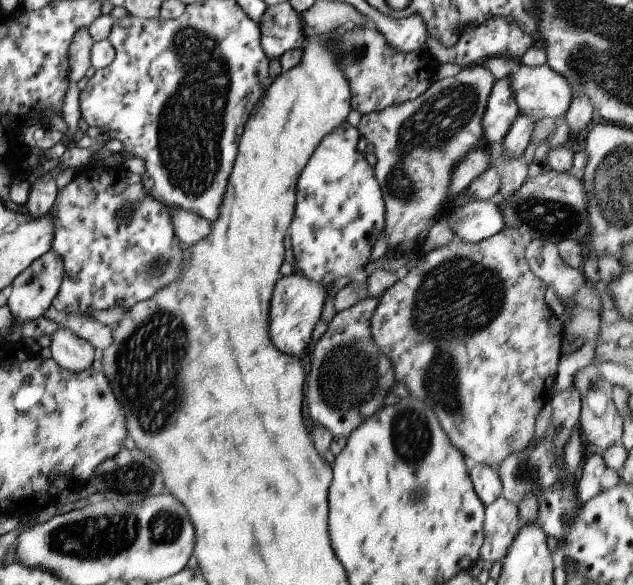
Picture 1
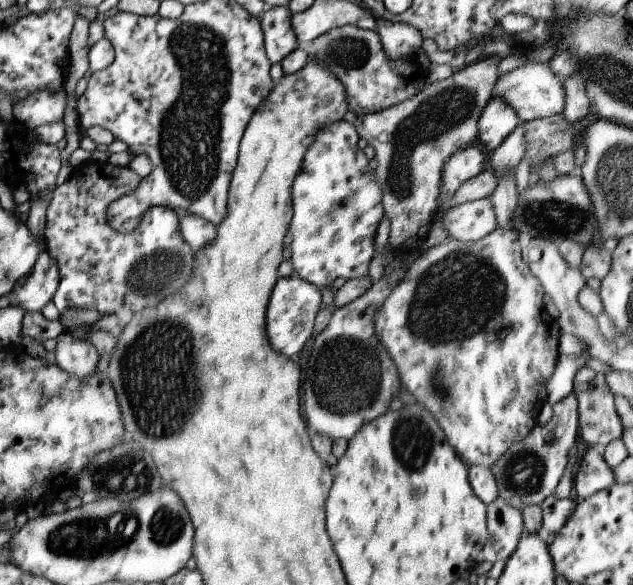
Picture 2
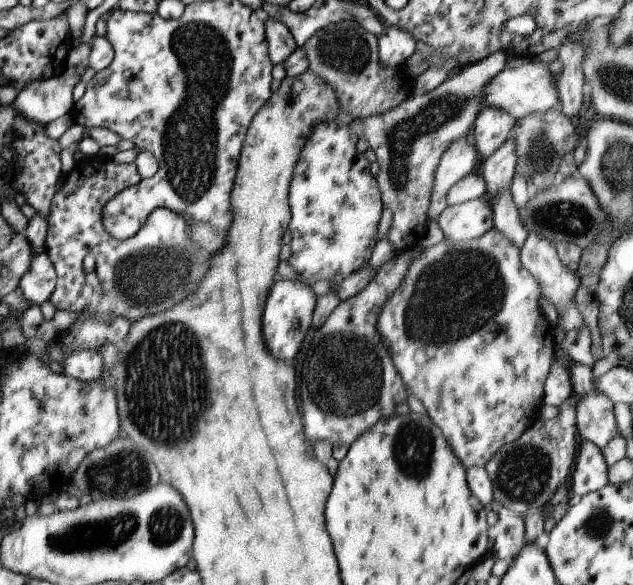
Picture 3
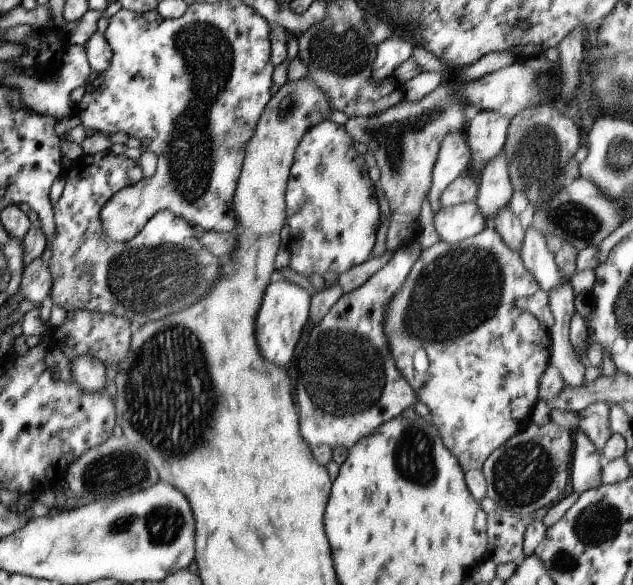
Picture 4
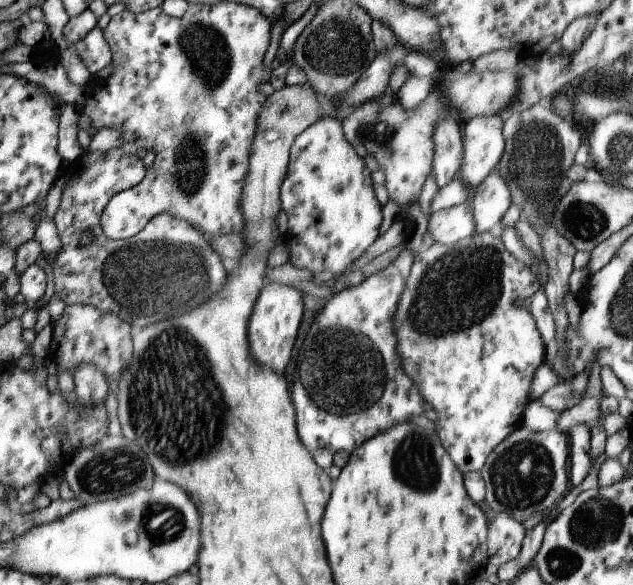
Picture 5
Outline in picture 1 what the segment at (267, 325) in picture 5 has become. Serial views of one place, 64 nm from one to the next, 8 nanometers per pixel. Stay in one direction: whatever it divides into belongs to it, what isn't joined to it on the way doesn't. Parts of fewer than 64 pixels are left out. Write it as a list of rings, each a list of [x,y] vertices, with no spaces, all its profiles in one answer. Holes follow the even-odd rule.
[[[291,274],[283,276],[277,280],[273,294],[271,294],[271,304],[269,304],[269,338],[271,344],[285,354],[297,356],[301,354],[303,348],[311,342],[311,330],[319,322],[321,316],[321,306],[323,300],[327,298],[323,286],[319,286],[313,280],[307,280],[301,274]]]

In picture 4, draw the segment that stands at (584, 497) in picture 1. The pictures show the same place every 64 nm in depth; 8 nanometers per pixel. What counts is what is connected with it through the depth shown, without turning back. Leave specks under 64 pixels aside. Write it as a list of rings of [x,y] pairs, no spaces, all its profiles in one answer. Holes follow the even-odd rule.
[[[577,430],[573,434],[573,454],[569,464],[569,484],[573,492],[583,494],[589,488],[601,486],[601,464],[599,464],[599,452],[593,446],[593,442]]]

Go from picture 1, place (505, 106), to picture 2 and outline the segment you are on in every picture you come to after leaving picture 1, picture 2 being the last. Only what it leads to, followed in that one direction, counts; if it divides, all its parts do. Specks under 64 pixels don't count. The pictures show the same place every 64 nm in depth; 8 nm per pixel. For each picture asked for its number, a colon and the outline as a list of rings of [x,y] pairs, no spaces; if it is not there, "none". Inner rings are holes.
2: [[[491,98],[477,120],[477,144],[489,156],[501,142],[521,124],[511,106],[499,98]]]

